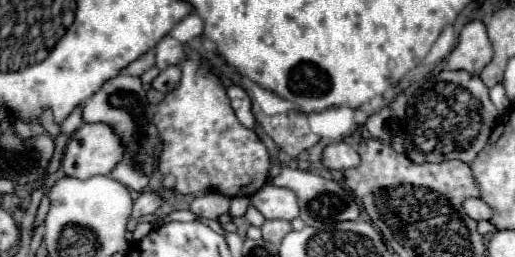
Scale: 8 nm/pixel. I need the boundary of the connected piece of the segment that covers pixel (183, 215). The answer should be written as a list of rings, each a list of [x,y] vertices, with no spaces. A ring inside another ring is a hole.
[[[175,210],[175,212],[167,214],[167,216],[163,216],[163,224],[173,222],[173,220],[185,220],[185,222],[189,222],[189,220],[195,220],[195,218],[197,216],[191,210]]]

